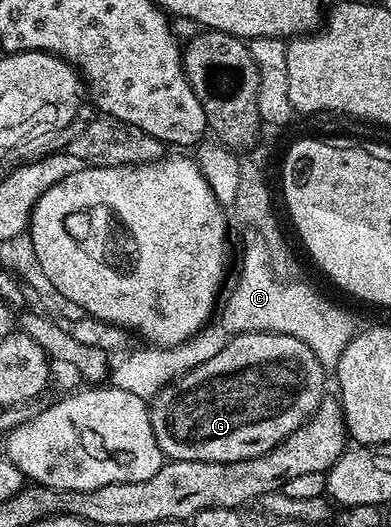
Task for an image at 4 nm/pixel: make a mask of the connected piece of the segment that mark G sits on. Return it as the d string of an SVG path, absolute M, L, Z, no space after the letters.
M241 331L226 347L218 350L210 362L194 366L194 370L179 376L155 396L150 408L154 438L168 460L225 464L258 458L274 450L274 446L278 446L316 413L316 407L326 396L324 376L326 370L306 342L277 332Z

